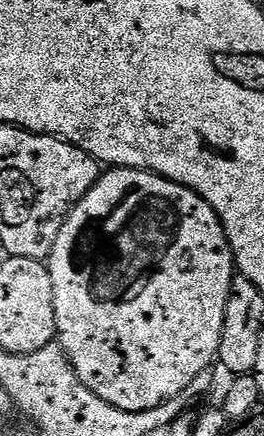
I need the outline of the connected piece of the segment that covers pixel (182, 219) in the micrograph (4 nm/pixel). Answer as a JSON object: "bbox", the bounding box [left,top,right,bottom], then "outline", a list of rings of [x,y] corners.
{"bbox":[45,167,237,412],"outline":[[[112,167],[104,171],[97,183],[78,200],[67,215],[67,221],[61,226],[61,234],[57,234],[57,242],[53,242],[53,250],[45,263],[53,278],[53,314],[57,342],[69,358],[77,378],[81,378],[81,382],[89,386],[97,398],[105,398],[109,406],[130,412],[153,410],[158,404],[166,404],[182,397],[189,382],[193,382],[197,374],[208,371],[212,367],[211,363],[216,363],[225,322],[225,306],[229,302],[231,283],[237,275],[237,269],[219,215],[209,206],[209,202],[205,202],[191,188],[142,168]]]}

